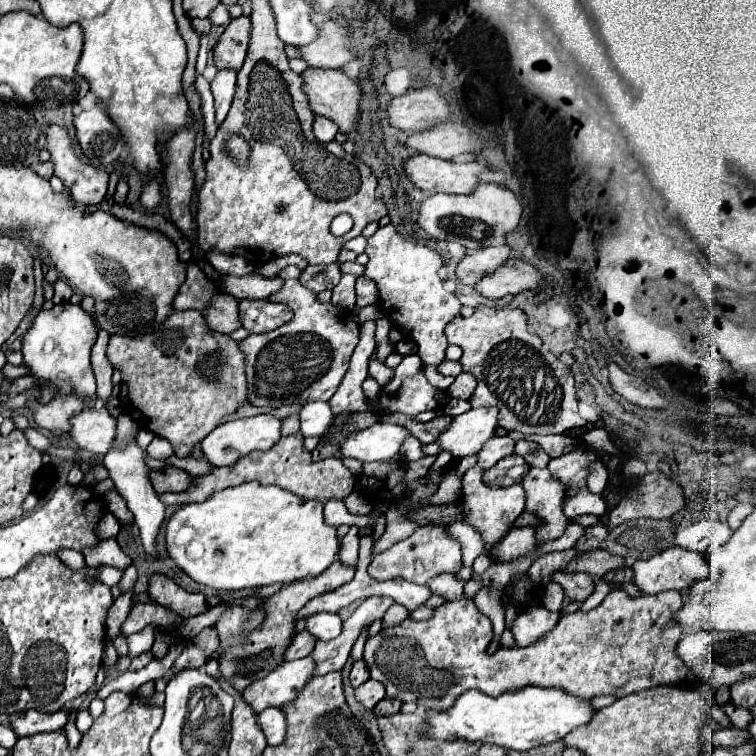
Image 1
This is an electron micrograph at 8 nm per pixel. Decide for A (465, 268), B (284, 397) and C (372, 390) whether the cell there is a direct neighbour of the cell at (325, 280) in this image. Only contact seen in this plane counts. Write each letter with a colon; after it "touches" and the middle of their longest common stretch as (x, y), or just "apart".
A: apart
B: touches (306, 287)
C: apart

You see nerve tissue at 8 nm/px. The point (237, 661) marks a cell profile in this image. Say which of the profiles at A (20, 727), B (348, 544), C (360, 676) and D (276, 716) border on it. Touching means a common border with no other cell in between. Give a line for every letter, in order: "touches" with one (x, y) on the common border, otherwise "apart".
A: apart
B: touches (345, 563)
C: apart
D: apart

